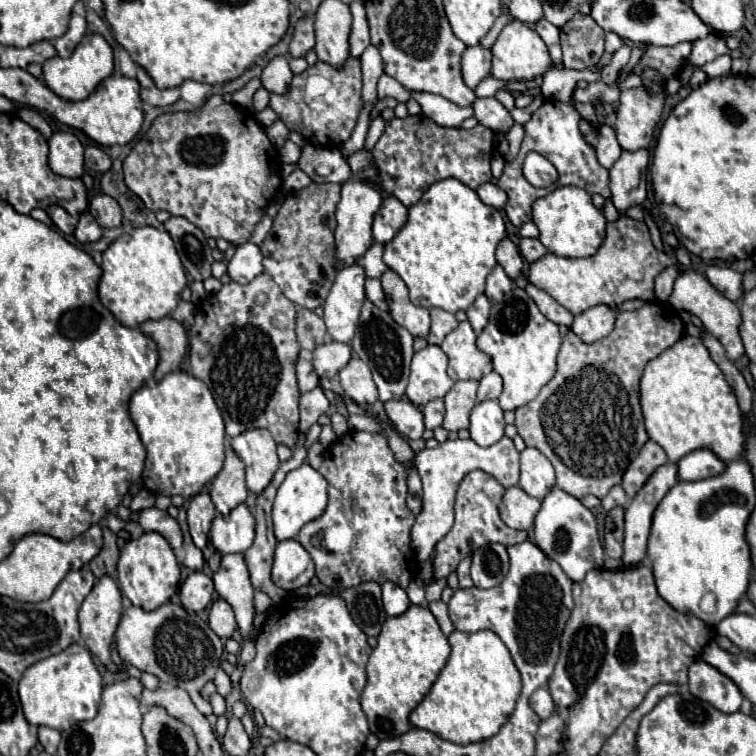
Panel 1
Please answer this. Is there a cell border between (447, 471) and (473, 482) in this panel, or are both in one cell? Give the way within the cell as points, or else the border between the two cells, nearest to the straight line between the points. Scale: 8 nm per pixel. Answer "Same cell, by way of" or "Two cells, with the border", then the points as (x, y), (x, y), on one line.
Two cells, with the border (435, 553), (436, 544), (454, 525), (456, 492), (468, 472), (483, 470), (496, 478), (506, 489)

